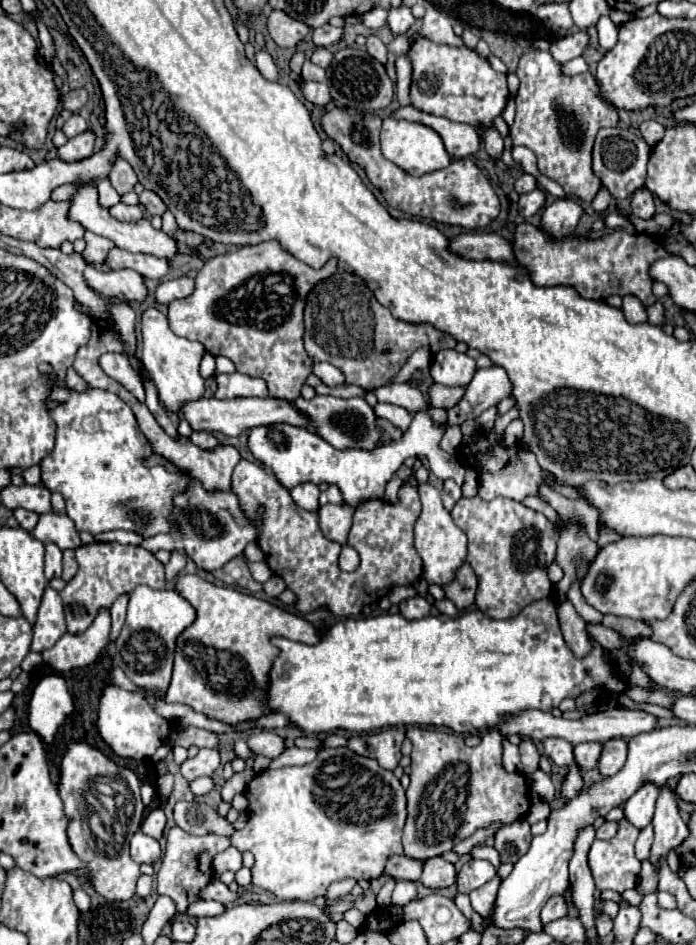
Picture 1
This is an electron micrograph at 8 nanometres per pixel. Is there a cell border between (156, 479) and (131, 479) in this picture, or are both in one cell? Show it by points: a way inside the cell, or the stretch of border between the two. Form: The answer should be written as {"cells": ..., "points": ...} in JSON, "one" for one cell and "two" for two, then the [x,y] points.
{"cells":"one","points":[[158,483],[145,483]]}

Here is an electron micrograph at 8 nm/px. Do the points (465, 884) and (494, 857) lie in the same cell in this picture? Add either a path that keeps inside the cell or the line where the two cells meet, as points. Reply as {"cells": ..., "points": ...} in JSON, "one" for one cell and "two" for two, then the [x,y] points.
{"cells":"two","points":[[468,858],[474,858],[475,860],[488,860],[488,862],[491,862],[497,869]]}

